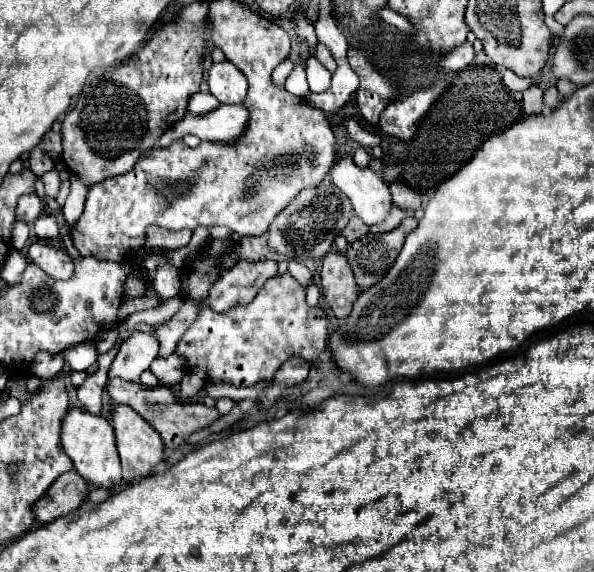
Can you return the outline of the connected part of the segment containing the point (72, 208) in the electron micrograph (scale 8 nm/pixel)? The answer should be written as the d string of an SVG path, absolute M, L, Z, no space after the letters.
M74 174L70 176L70 182L72 182L72 192L66 198L66 204L64 204L62 212L64 212L64 220L70 226L74 226L76 220L80 218L82 210L84 210L84 200L86 200L86 194L88 194L88 186Z

